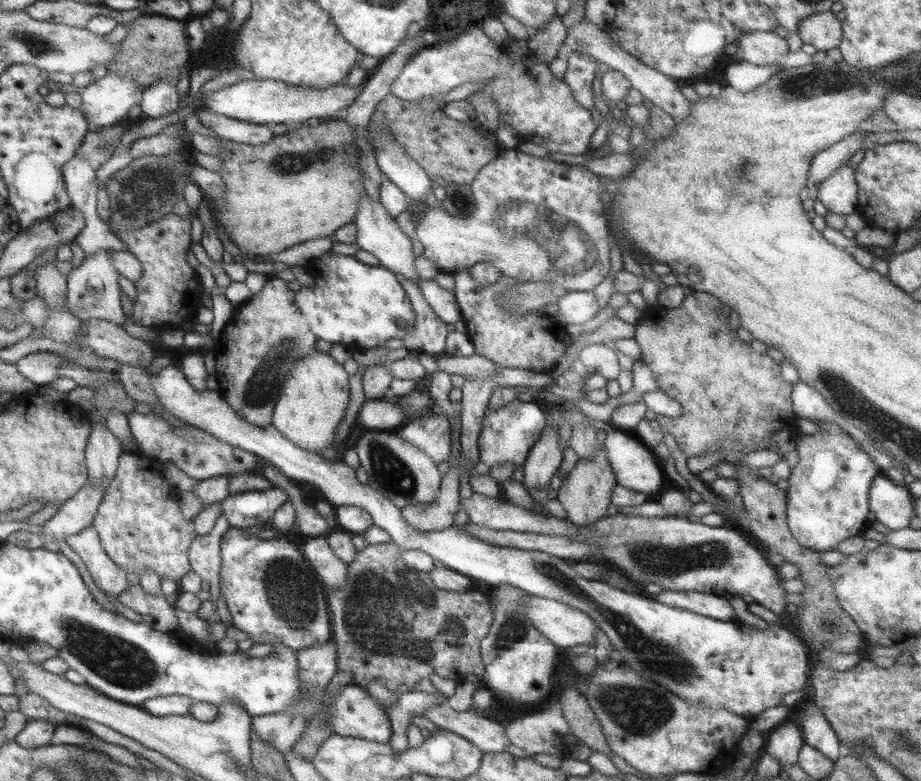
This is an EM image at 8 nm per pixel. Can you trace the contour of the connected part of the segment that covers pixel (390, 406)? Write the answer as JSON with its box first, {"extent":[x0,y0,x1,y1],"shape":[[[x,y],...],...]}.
{"extent":[357,399,403,430],"shape":[[[366,399],[359,407],[357,421],[362,428],[377,430],[401,429],[403,412],[393,401],[382,399]]]}

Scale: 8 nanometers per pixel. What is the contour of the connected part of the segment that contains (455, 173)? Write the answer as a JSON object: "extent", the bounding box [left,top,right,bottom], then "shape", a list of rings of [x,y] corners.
{"extent":[366,92,498,186],"shape":[[[388,92],[377,104],[366,131],[369,131],[371,150],[375,154],[375,136],[388,130],[397,144],[405,149],[427,173],[434,185],[445,186],[449,183],[471,184],[479,169],[498,156],[495,146],[481,136],[484,131],[475,126],[466,126],[461,121],[453,121],[444,113],[433,110],[432,113],[419,111],[415,102],[401,100]]]}

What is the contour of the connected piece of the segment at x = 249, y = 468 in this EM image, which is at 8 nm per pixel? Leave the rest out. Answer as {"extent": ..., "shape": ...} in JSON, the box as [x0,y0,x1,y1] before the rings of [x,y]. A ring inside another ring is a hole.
{"extent":[125,409,264,480],"shape":[[[153,409],[151,413],[146,414],[129,412],[129,414],[125,414],[125,417],[129,423],[129,431],[138,443],[139,453],[156,460],[169,460],[174,466],[177,466],[179,471],[193,480],[247,472],[257,473],[264,466],[263,458],[251,452],[247,453],[241,448],[233,447],[215,435],[191,425],[179,427],[169,424],[167,420],[155,413],[155,410],[153,413]]]}

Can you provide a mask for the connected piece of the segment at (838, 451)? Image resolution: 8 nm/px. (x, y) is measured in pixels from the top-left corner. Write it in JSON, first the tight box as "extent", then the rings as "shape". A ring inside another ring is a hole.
{"extent":[786,421,882,552],"shape":[[[816,421],[819,431],[796,438],[794,452],[799,462],[791,468],[786,490],[786,524],[801,546],[821,552],[833,550],[845,538],[861,536],[870,529],[867,519],[868,491],[873,477],[882,471],[873,460],[833,421]]]}

